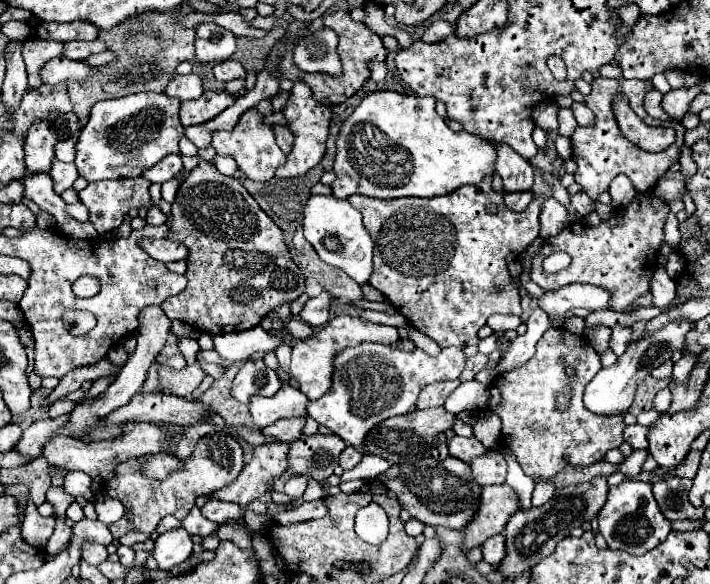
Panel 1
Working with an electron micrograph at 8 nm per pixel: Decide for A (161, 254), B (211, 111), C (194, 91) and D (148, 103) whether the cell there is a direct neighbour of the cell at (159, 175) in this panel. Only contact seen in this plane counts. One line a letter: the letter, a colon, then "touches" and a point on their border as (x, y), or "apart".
A: apart
B: apart
C: apart
D: touches (159, 161)

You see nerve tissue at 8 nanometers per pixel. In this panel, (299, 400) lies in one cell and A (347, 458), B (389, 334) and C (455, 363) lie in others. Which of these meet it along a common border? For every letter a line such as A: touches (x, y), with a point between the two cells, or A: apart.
A: apart
B: touches (303, 393)
C: touches (306, 408)

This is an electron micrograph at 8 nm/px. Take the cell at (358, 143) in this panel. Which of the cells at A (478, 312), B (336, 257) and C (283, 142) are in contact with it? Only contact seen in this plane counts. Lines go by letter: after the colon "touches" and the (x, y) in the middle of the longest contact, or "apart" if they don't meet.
A: touches (418, 196)
B: touches (338, 197)
C: apart

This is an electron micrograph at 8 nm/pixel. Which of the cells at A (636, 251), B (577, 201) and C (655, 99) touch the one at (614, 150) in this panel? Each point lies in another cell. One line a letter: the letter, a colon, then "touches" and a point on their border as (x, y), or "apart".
A: touches (645, 190)
B: touches (588, 195)
C: touches (648, 113)

